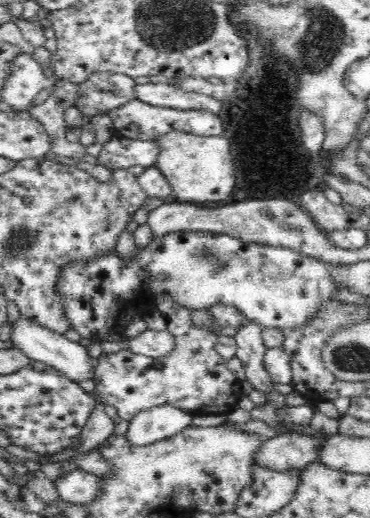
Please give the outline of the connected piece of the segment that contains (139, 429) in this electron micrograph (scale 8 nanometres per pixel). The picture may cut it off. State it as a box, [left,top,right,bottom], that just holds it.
[126,405,193,445]

